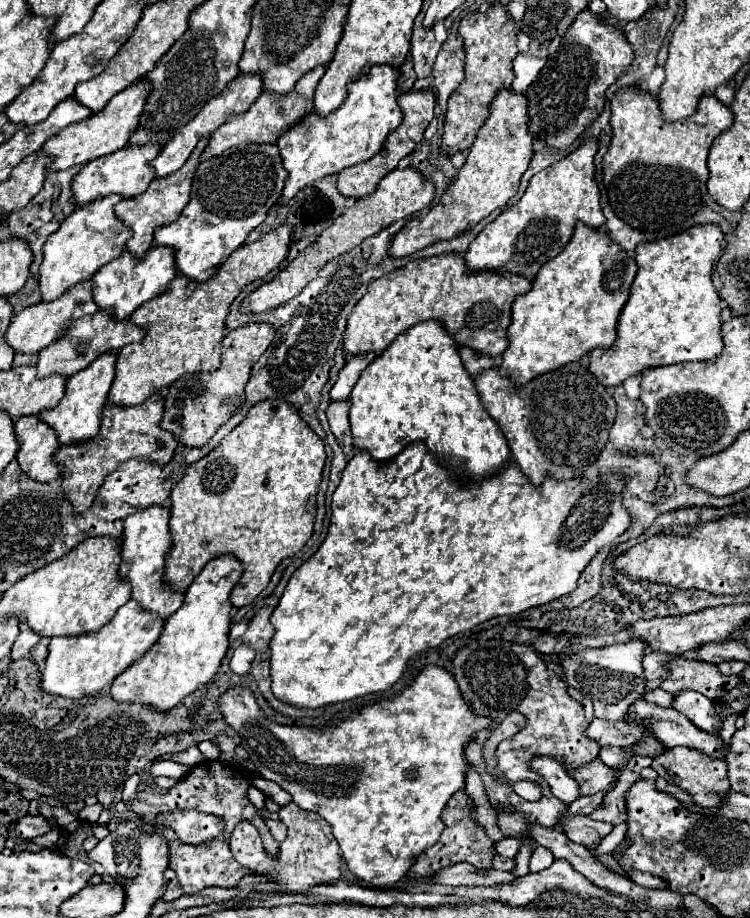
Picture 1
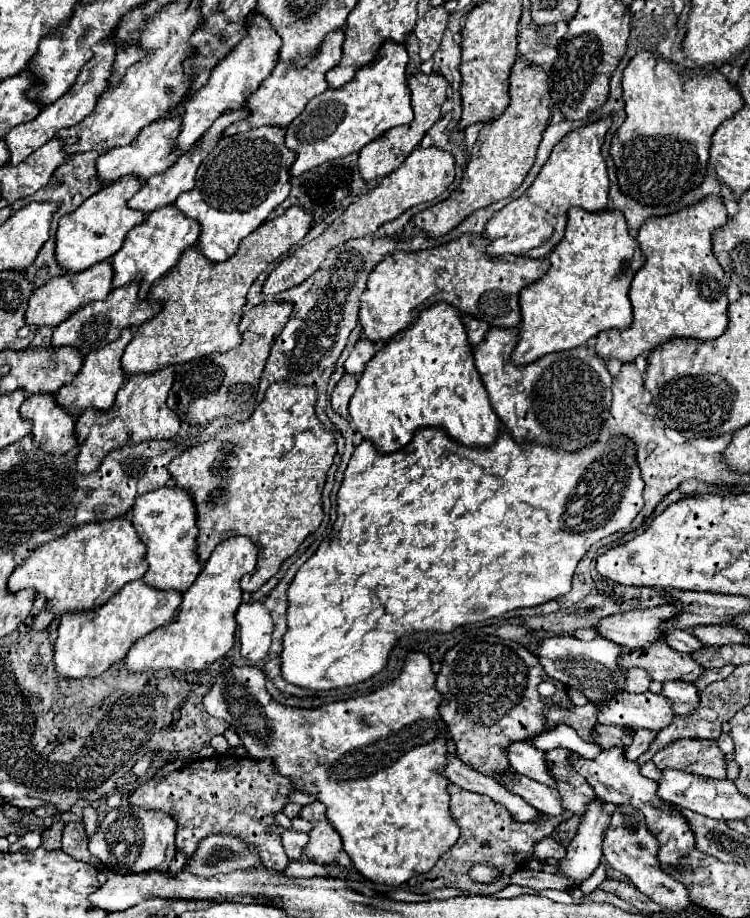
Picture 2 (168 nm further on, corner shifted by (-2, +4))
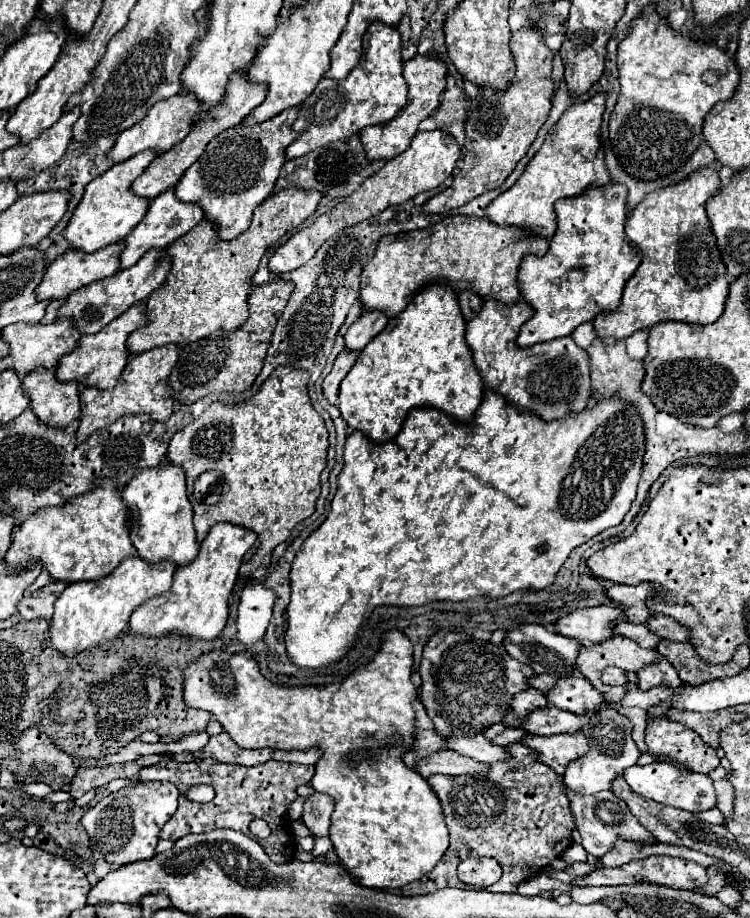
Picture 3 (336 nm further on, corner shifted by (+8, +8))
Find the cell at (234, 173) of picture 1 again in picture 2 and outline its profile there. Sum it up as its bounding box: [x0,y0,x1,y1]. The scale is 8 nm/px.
[174,128,296,262]

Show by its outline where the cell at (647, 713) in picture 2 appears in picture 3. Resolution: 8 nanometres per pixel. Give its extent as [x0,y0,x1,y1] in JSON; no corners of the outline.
[546,676,606,716]

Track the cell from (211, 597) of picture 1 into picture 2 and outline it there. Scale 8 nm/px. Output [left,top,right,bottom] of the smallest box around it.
[126,536,258,672]

